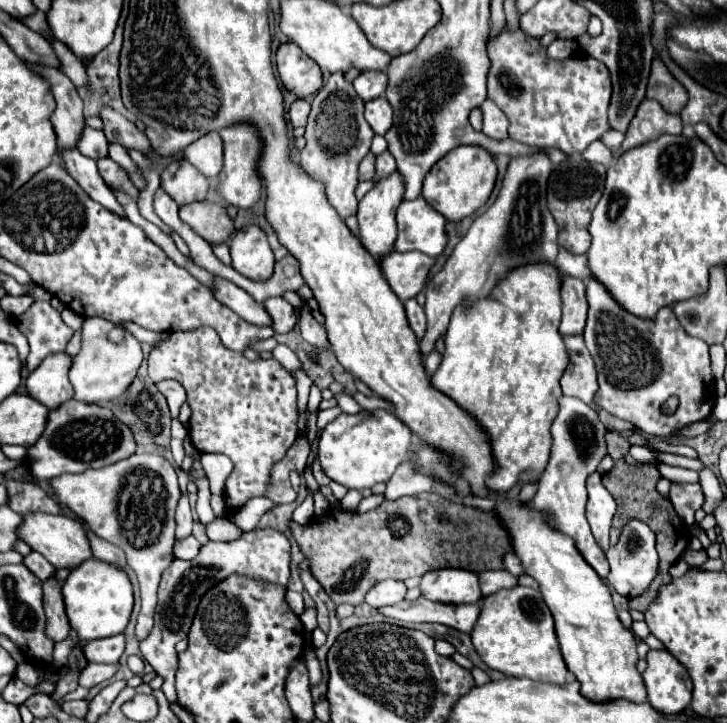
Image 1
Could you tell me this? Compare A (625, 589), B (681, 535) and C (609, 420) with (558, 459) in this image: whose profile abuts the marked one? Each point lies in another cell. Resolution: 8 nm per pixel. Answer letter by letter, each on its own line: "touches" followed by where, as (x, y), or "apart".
A: touches (608, 564)
B: touches (606, 443)
C: touches (601, 422)

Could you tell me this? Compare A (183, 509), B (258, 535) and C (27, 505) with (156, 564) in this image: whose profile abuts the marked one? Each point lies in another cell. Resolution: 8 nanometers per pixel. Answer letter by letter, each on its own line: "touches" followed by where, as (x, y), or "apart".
A: touches (174, 516)
B: touches (158, 600)
C: touches (52, 494)

